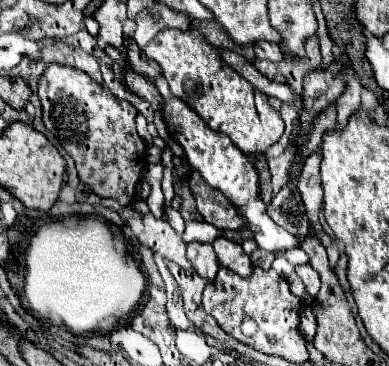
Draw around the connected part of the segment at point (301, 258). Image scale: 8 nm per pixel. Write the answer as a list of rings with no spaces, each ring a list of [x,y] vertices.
[[[301,248],[287,250],[287,252],[279,252],[277,256],[285,256],[293,266],[297,266],[297,264],[309,264],[309,256]]]

